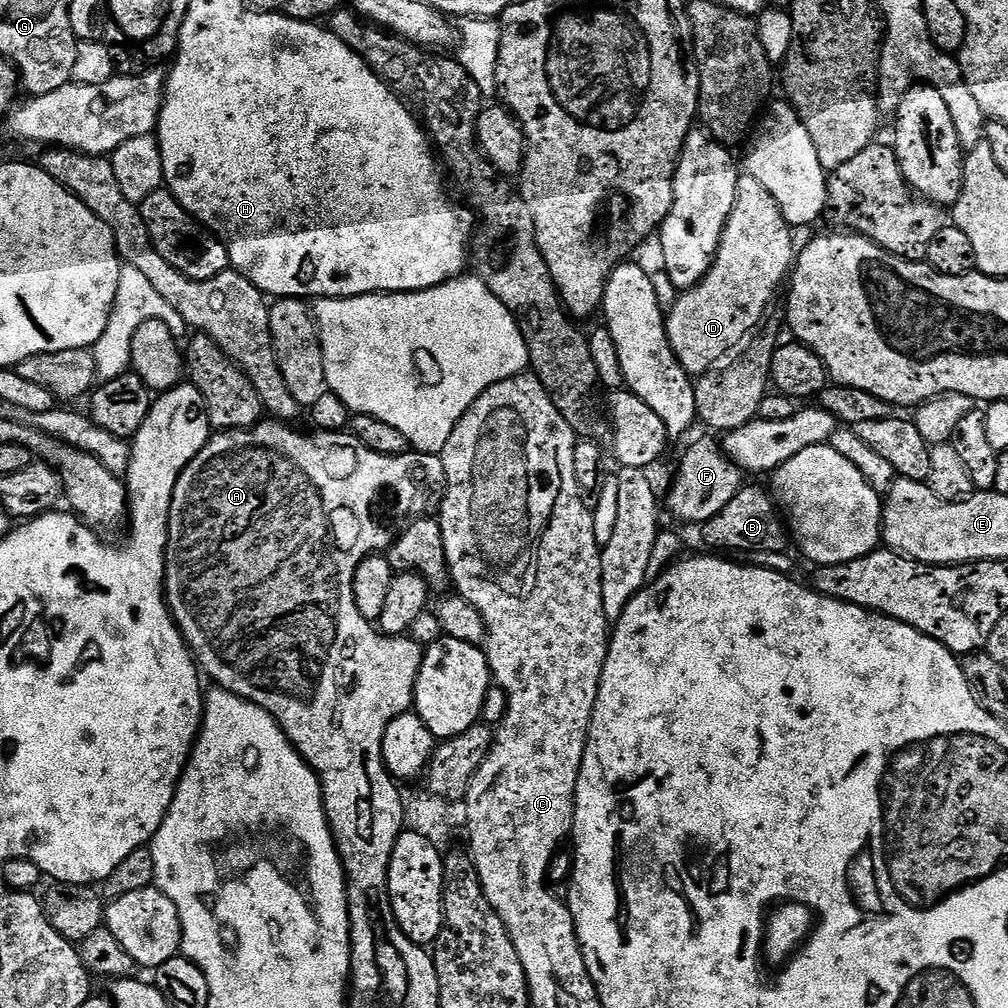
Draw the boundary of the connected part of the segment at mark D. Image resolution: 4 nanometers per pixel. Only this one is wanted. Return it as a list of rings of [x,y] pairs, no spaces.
[[[741,175],[732,213],[720,235],[720,245],[712,268],[700,283],[687,289],[672,312],[667,313],[668,343],[681,368],[693,377],[712,368],[735,344],[747,341],[760,319],[768,312],[780,283],[789,279],[794,268],[793,229],[786,222],[778,202],[758,182]]]

